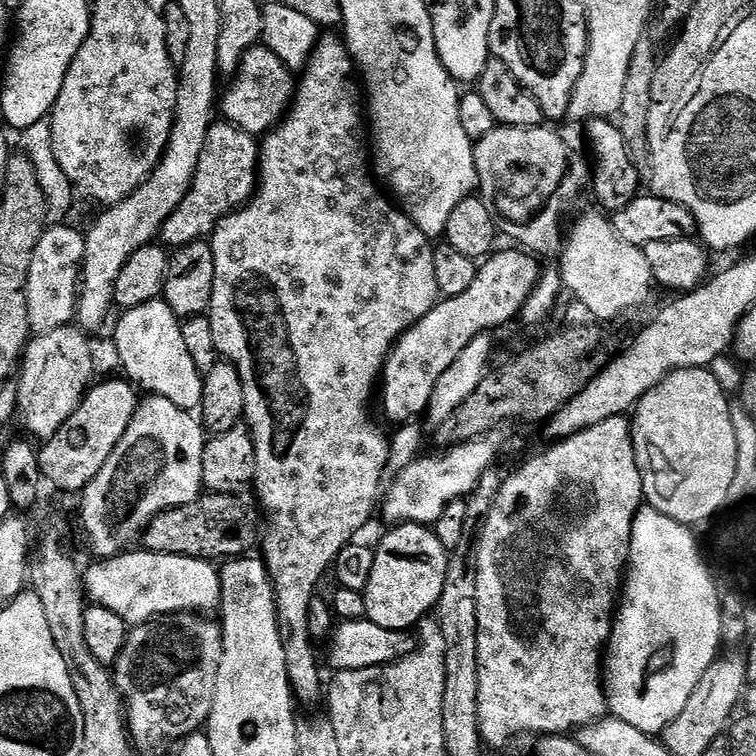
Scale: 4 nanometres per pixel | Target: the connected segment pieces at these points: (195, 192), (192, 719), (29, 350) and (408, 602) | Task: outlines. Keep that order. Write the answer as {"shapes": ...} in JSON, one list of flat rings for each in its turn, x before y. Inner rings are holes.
{"shapes":[[[214,122,206,134,202,158,194,174,192,188,182,198,182,206,166,218,160,228,159,243,165,249,184,248,187,244,207,241,218,225,232,212,239,212,251,200,258,187,260,145,257,137,233,127,227,122]],[[178,612,175,616,137,624,129,631,122,646,122,654,118,654,111,674,115,691,126,713,128,734,137,753,156,752,159,748,166,747,171,740,185,740,207,725,210,710,214,706,214,690,223,649,224,634,221,625,204,614]],[[69,326,66,328,59,328,58,330,50,330,50,334,42,334,41,336,33,335,29,339,28,345,24,348,23,357,18,365,18,378,15,381,16,389,18,390,18,416,19,419,24,419,24,424,33,432,34,435,40,439,40,442,47,442,54,434,58,434,58,430,62,430,62,426,72,415,78,410,78,406,84,402,84,393,88,391,92,380,92,348,88,345,89,337,85,335,79,327]],[[405,523,391,529,389,536,375,545,376,557,370,573,369,584,364,588,366,618,386,630,408,632,415,629,435,609,438,598,442,598,442,586,446,586,448,558,450,553,443,548,431,527,422,524]]]}

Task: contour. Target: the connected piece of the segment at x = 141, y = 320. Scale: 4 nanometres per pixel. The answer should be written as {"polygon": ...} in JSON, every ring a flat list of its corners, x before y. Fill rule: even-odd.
{"polygon":[[162,298,127,309,121,316,124,317,116,324,116,356,124,367,123,375,137,389,145,388,143,390,145,393,161,396,174,402,174,406,181,408,185,414,199,409,202,402,204,378,198,366,194,366,194,358,190,358,190,350,186,350,186,342,182,338,181,317,176,316,174,310,170,310,170,306]]}

